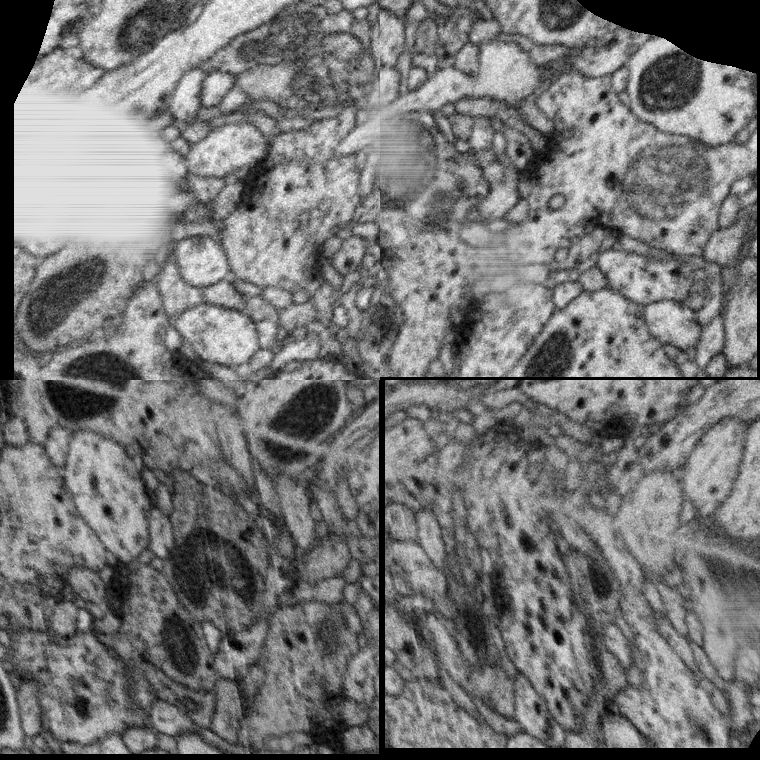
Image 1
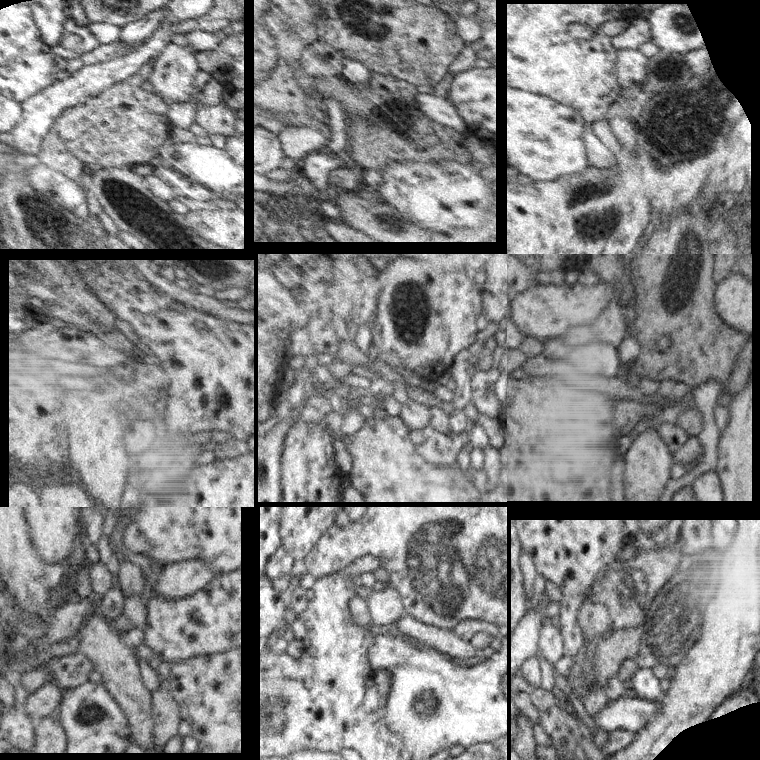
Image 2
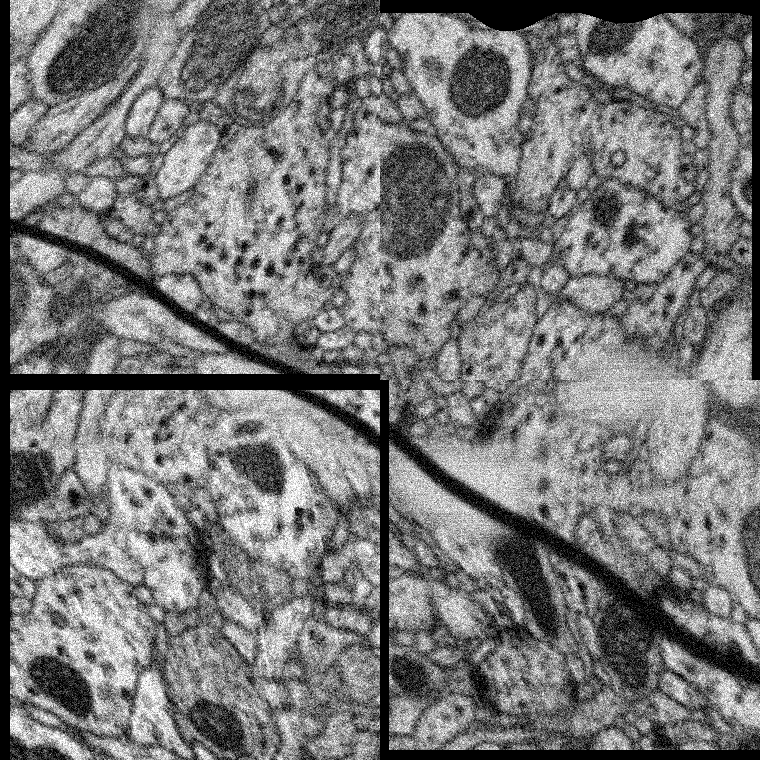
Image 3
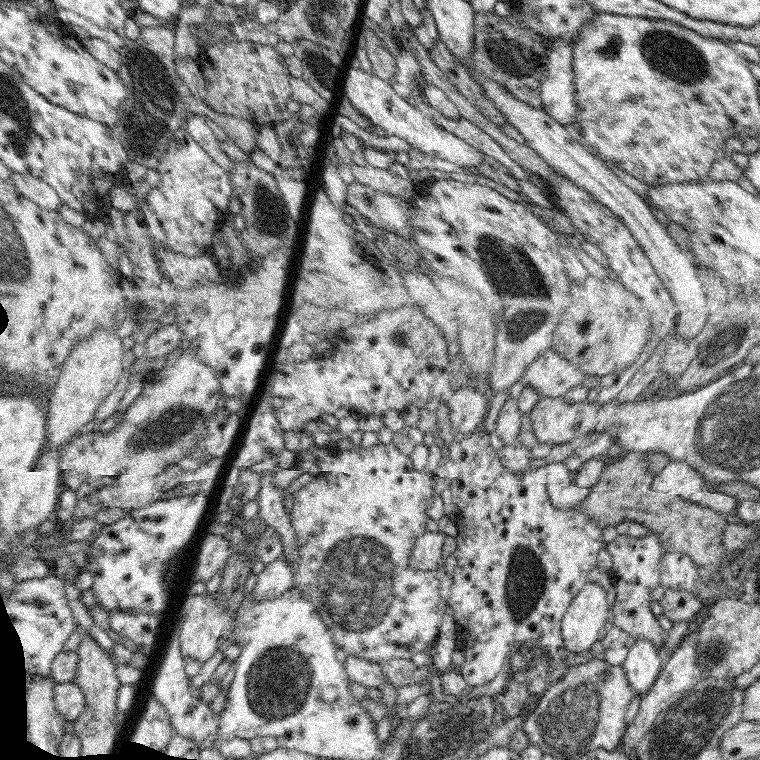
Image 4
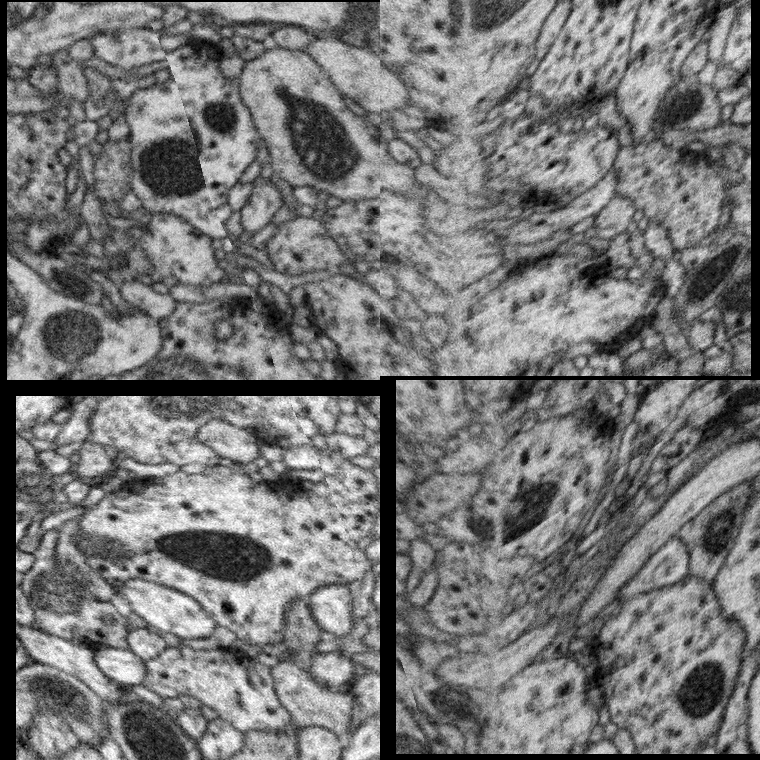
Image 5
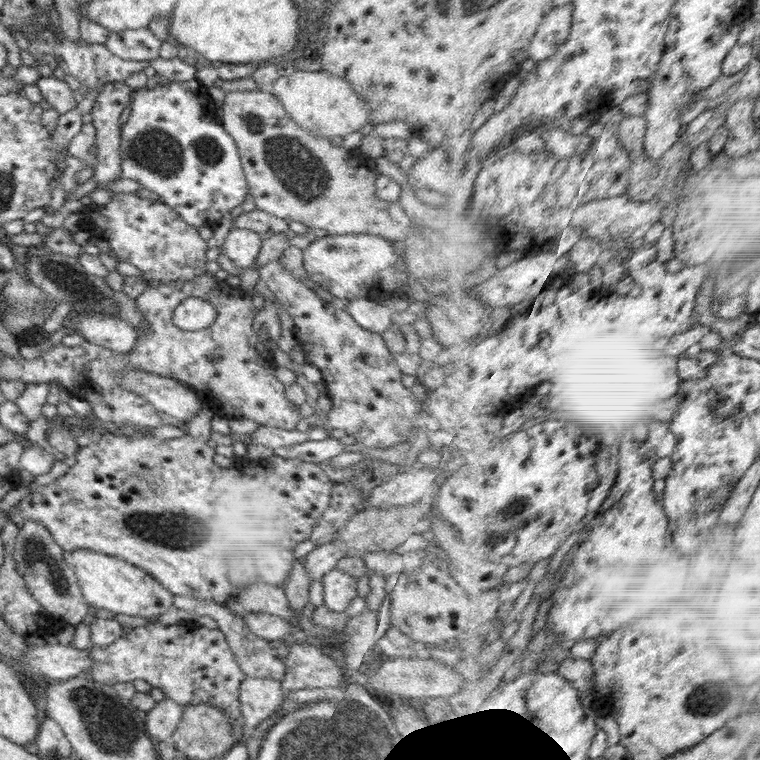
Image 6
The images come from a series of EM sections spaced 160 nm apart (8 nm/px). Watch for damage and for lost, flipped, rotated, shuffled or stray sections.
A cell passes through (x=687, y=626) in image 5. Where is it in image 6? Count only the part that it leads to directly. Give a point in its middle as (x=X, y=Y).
(x=669, y=683)

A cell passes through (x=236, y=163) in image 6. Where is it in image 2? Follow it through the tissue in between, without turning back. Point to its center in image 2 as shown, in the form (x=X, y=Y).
(x=218, y=616)

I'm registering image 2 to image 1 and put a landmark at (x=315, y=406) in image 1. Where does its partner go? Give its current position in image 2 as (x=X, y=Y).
(x=416, y=311)

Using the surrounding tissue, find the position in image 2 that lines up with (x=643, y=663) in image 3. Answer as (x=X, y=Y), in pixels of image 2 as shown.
(x=13, y=198)

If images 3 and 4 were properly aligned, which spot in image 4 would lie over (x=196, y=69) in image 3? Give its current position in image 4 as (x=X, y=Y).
(x=593, y=689)

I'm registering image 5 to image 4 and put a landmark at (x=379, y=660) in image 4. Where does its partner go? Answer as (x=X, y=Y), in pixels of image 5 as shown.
(x=109, y=430)

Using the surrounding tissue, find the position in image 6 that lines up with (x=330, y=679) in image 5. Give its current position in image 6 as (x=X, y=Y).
(x=282, y=639)

